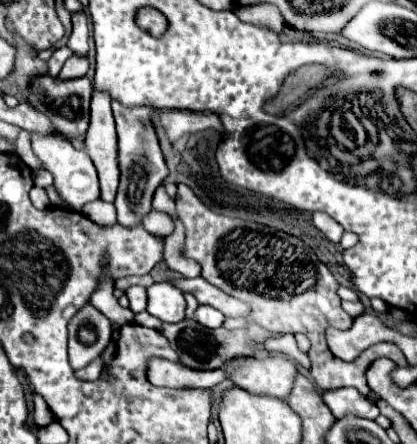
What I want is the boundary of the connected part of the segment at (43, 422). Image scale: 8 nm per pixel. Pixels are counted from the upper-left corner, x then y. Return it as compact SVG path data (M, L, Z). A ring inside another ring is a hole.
M34 394L34 410L32 410L32 416L34 416L34 424L36 426L48 426L54 420L52 412L48 410L48 404L38 394Z

